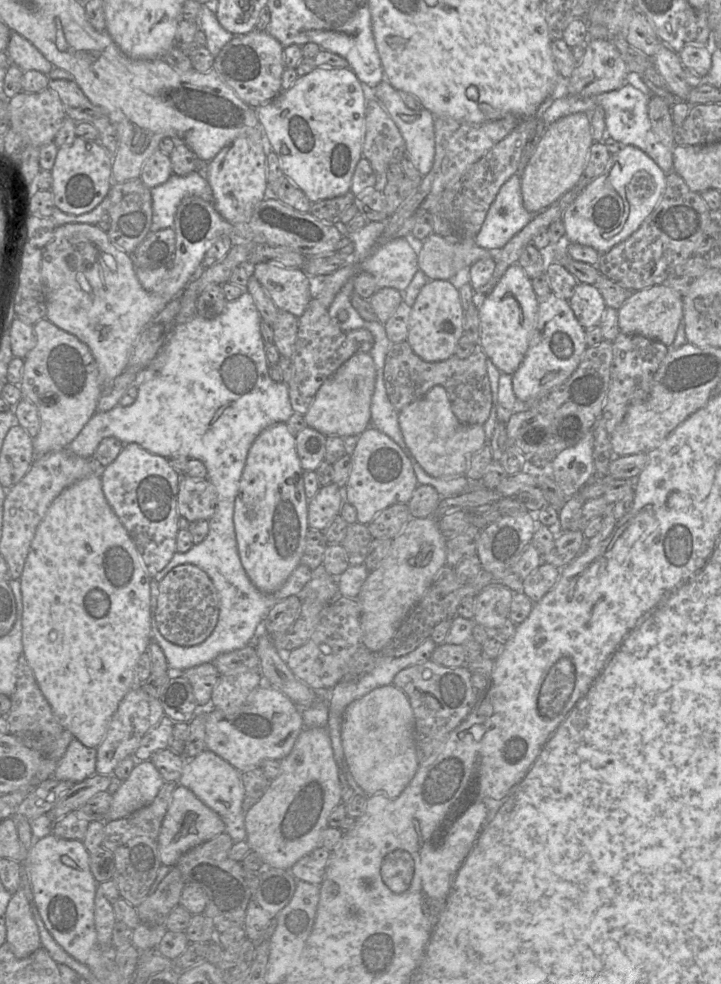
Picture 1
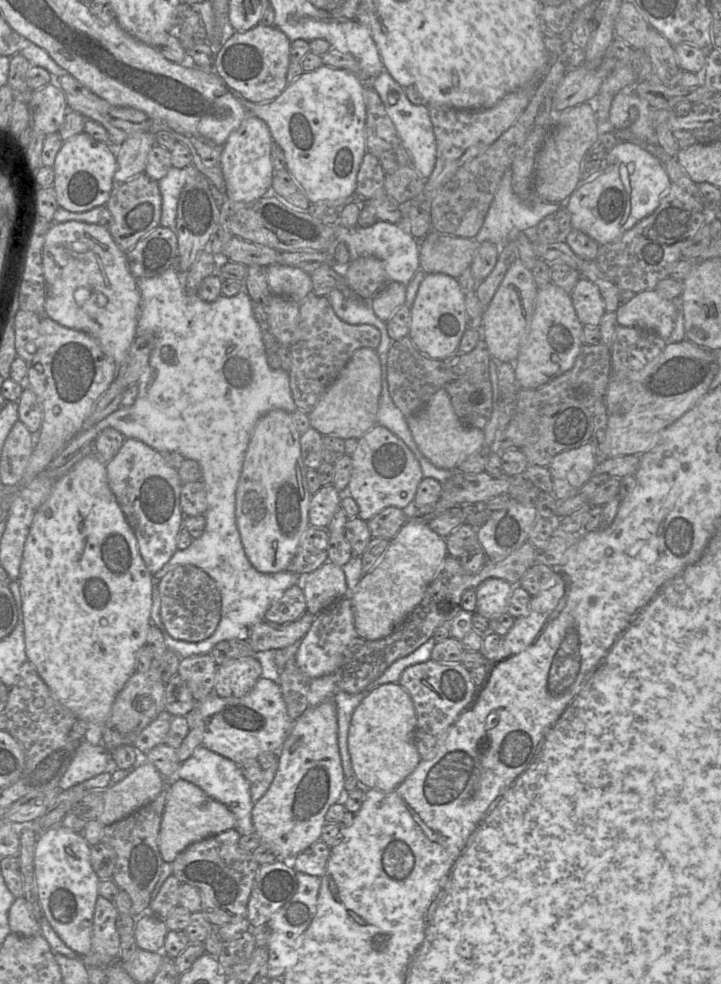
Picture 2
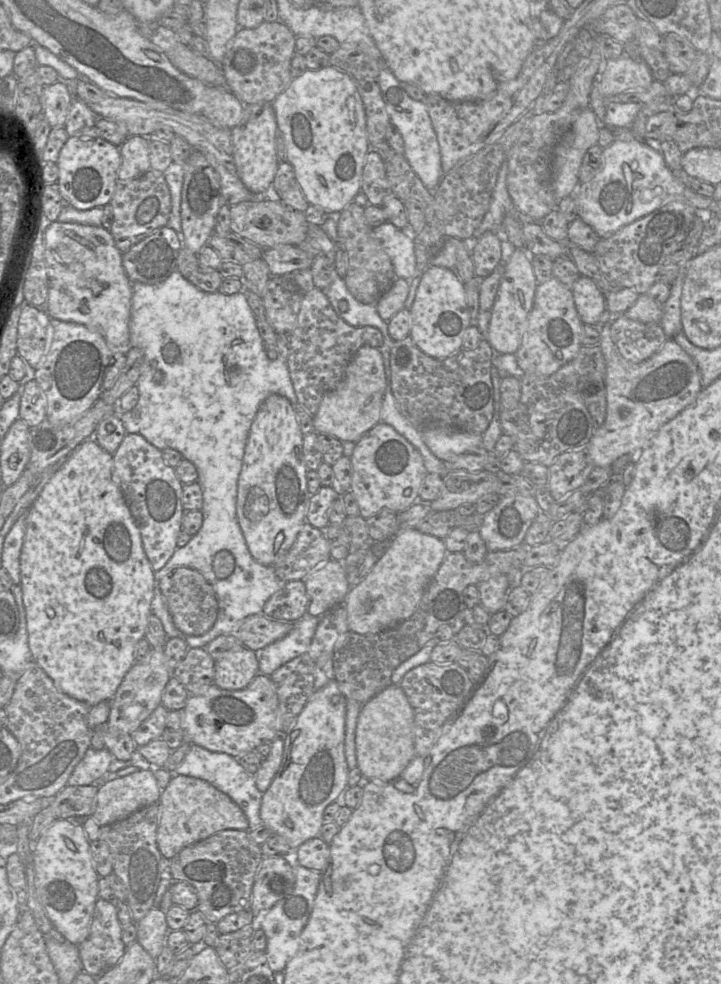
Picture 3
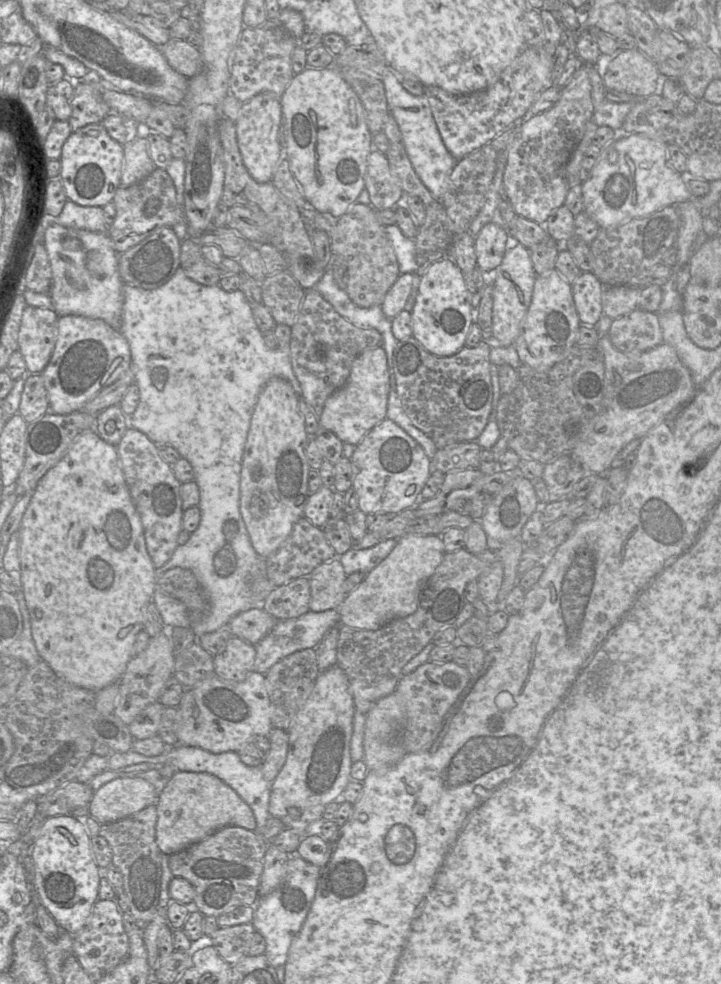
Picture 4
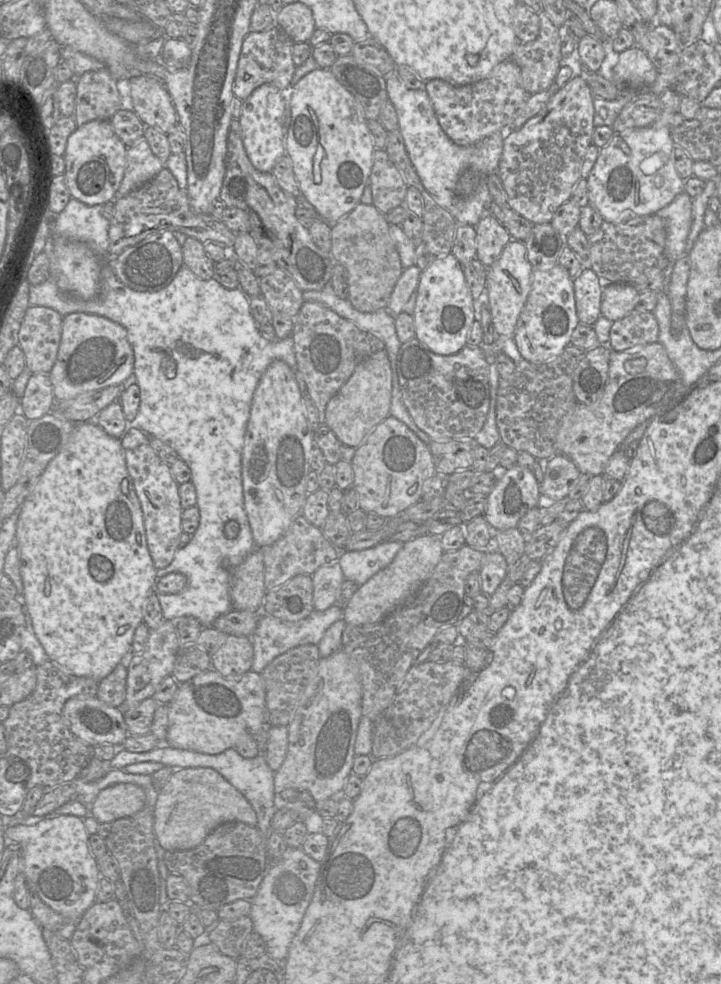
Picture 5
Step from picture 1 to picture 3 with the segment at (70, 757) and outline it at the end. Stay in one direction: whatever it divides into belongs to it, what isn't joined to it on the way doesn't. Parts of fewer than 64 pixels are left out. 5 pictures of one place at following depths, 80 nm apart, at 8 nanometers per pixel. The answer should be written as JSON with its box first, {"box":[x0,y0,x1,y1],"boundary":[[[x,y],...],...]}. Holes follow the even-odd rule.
{"box":[67,747,114,785],"boundary":[[[90,747],[81,761],[75,766],[67,785],[90,785],[109,770],[114,756],[106,748],[96,750]]]}

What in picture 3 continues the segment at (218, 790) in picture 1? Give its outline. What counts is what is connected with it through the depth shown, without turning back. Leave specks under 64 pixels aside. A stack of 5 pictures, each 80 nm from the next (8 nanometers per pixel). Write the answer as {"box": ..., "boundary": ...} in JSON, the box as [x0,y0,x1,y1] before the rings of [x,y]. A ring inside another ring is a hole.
{"box":[173,744,263,831],"boundary":[[[192,744],[184,760],[173,773],[205,780],[228,795],[247,817],[249,822],[247,831],[254,831],[263,826],[263,821],[260,817],[263,793],[256,787],[255,777],[247,773],[233,756],[222,752],[211,752],[201,746]]]}

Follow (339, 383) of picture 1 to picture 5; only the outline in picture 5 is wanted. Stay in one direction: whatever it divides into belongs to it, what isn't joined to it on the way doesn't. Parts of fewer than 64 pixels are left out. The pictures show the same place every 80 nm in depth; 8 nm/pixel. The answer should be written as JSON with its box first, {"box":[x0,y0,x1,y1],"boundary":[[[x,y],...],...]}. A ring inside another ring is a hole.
{"box":[325,349,392,447],"boundary":[[[385,349],[371,354],[360,362],[348,381],[329,400],[325,410],[325,422],[347,446],[359,447],[373,429],[390,415],[392,372]]]}

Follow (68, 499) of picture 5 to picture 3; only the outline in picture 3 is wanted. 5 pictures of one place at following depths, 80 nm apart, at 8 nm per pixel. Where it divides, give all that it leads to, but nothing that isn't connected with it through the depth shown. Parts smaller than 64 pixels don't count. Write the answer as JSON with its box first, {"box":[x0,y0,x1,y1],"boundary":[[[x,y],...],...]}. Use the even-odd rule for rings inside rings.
{"box":[20,438,155,706],"boundary":[[[89,438],[83,441],[66,459],[63,466],[53,475],[50,481],[46,484],[43,488],[40,495],[34,501],[32,507],[28,510],[26,514],[26,531],[24,536],[24,541],[21,549],[20,555],[20,585],[22,590],[22,599],[23,604],[26,611],[26,623],[27,623],[27,631],[28,631],[28,645],[29,649],[33,656],[33,661],[37,663],[45,672],[46,674],[53,680],[56,687],[63,693],[67,694],[68,696],[77,699],[79,701],[83,701],[87,703],[89,706],[94,706],[102,701],[111,701],[114,697],[119,685],[123,681],[126,673],[135,663],[135,650],[136,646],[140,639],[145,637],[146,627],[148,624],[148,619],[150,614],[152,613],[151,610],[151,603],[154,597],[154,585],[155,585],[155,578],[154,578],[154,570],[144,552],[142,539],[140,530],[130,512],[130,509],[125,501],[123,493],[117,483],[113,480],[113,454],[110,454],[103,450],[99,444],[94,440],[94,438]]]}

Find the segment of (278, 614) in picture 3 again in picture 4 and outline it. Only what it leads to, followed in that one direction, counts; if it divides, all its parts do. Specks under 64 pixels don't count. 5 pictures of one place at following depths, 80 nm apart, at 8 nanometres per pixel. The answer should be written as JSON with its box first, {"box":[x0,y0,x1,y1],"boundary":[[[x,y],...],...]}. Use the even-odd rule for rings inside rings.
{"box":[263,577,310,620],"boundary":[[[300,577],[273,588],[263,602],[263,610],[277,620],[295,619],[310,611],[309,577]]]}

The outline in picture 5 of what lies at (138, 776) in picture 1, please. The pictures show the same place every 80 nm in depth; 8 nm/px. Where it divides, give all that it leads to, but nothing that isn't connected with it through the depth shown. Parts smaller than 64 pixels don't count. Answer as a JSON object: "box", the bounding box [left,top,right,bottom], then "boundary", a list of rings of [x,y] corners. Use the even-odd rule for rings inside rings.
{"box":[91,783,146,823],"boundary":[[[118,783],[99,792],[91,805],[91,815],[99,823],[130,817],[146,806],[144,790],[133,783]]]}

